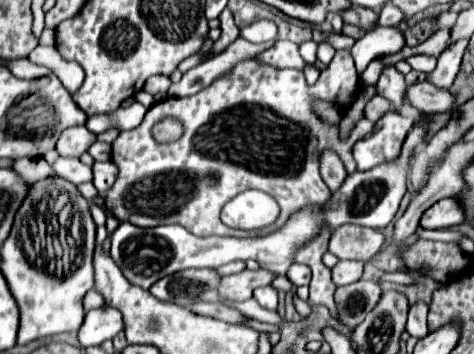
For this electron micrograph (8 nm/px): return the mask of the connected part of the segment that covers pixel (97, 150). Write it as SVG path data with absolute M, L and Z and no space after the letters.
M95 142L91 148L89 148L89 154L95 158L95 160L111 160L111 144L107 142Z

